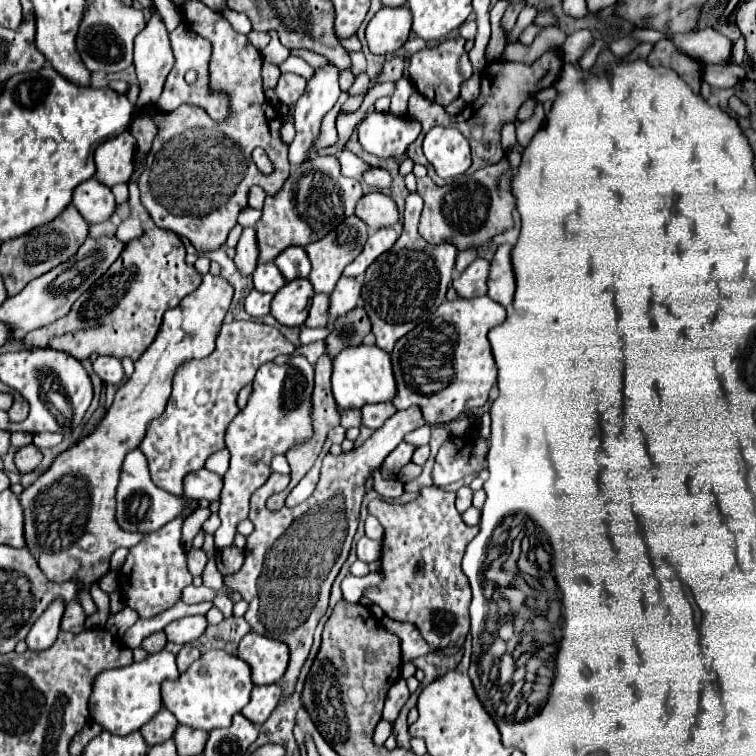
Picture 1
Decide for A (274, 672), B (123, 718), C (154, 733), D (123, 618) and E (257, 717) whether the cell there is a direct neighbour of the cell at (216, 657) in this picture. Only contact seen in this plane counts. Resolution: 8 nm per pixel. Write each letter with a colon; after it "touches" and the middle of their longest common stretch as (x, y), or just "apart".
A: touches (248, 665)
B: touches (161, 685)
C: touches (172, 713)
D: apart
E: touches (249, 698)

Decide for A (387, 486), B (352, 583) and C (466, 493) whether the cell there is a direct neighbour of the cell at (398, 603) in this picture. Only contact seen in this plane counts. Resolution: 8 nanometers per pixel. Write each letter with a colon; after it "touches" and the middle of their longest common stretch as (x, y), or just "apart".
A: touches (387, 498)
B: touches (374, 584)
C: touches (455, 504)

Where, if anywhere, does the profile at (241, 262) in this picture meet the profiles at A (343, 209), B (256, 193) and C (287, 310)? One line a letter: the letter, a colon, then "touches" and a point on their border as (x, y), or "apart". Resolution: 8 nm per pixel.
A: touches (257, 244)
B: apart
C: apart

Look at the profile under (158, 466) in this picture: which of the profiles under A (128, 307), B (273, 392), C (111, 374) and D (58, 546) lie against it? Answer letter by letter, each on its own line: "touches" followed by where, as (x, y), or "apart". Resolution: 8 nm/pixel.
A: apart
B: touches (227, 427)
C: apart
D: touches (173, 381)

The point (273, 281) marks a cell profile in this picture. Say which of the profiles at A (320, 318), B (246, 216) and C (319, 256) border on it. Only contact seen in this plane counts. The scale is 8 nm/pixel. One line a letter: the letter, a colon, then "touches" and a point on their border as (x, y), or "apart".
A: apart
B: apart
C: apart

